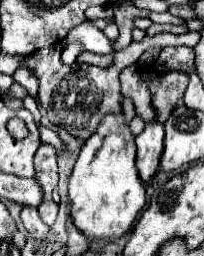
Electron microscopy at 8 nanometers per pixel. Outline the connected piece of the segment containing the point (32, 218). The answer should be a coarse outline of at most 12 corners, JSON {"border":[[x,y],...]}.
{"border":[[35,207],[21,209],[21,221],[33,237],[45,237],[43,225]]}

